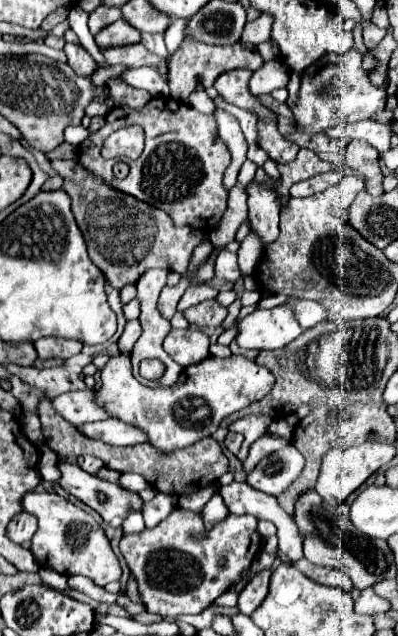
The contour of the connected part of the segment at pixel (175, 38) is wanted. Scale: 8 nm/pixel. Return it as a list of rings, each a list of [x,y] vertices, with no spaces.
[[[173,19],[171,25],[167,27],[167,31],[165,31],[165,45],[169,47],[169,53],[175,53],[175,49],[181,45],[187,23],[189,23],[189,19]]]

